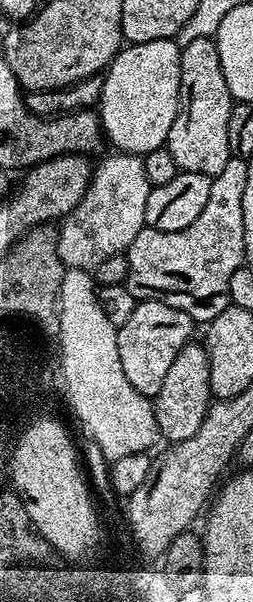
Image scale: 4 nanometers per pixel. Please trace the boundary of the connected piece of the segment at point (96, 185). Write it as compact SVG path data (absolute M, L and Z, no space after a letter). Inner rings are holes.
M111 153L94 164L85 197L65 216L59 227L58 243L63 266L73 271L94 272L101 261L122 255L145 226L145 201L152 186L145 177L142 158L126 153Z

